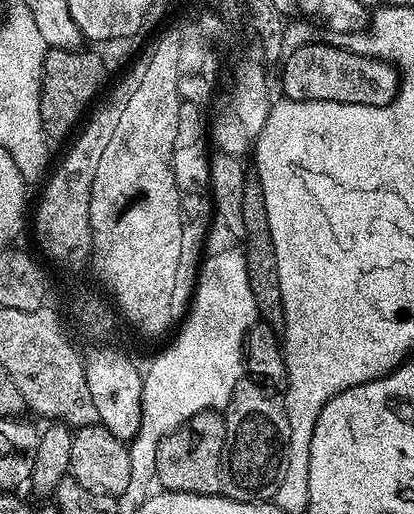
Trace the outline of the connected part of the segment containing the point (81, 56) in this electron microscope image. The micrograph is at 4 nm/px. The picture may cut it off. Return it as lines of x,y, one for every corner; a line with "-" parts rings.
50,49
44,59
42,90
40,91
40,119
47,138
66,136
69,138
75,132
79,122
83,120
84,114
91,108
90,100
94,96
95,98
99,96
98,88
106,77
106,65
102,62
100,54
82,52
72,49

